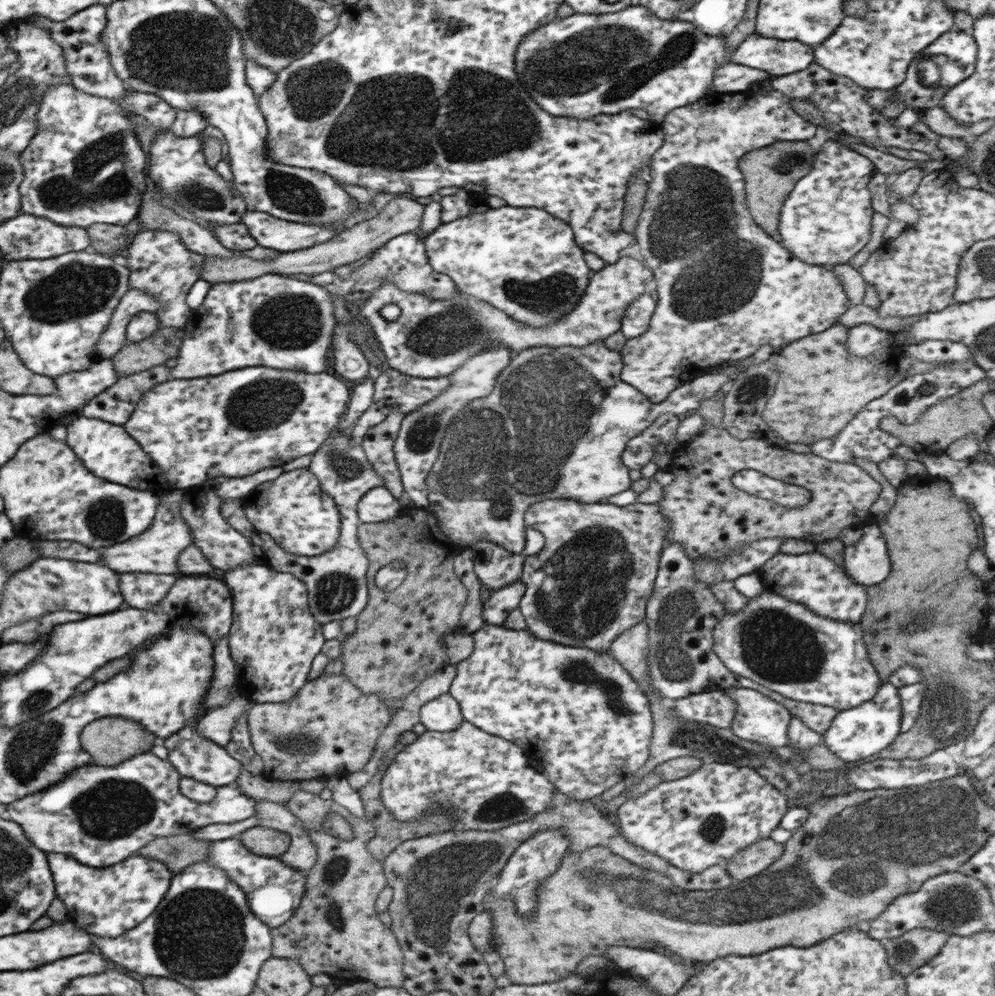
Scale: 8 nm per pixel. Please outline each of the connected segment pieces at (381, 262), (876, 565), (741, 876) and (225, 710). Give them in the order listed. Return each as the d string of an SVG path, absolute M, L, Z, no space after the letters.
M414 233L402 234L392 238L386 245L373 251L367 262L357 267L350 276L356 280L358 286L374 278L381 277L383 283L392 281L404 291L424 293L424 295L436 300L450 299L460 293L450 276L436 272L430 266L424 241L418 239Z
M864 524L861 527L864 532L862 538L845 545L844 569L854 582L870 587L886 580L890 558L879 525Z
M762 838L736 852L723 867L732 878L739 881L752 878L764 872L783 854L784 845L771 839Z
M244 696L234 697L227 705L210 712L196 728L204 739L210 739L225 746L232 738L232 730L239 724L239 719L245 714L248 700Z

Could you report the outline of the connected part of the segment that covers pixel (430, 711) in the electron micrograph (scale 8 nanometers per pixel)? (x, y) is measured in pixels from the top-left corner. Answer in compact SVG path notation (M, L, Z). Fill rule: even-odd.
M449 692L426 702L420 710L420 724L428 731L450 732L465 722L458 701Z

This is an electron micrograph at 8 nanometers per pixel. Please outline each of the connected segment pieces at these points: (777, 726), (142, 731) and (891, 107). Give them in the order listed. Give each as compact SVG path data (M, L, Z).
M724 688L722 691L736 701L736 715L730 730L738 738L766 744L772 747L788 744L788 728L791 725L791 712L784 705L772 700L764 692L748 688Z
M112 716L108 718L98 718L92 724L88 724L84 728L84 732L80 734L80 745L84 746L84 750L91 754L94 764L100 762L100 766L114 766L128 760L130 757L142 753L148 753L158 743L157 736L144 728L142 724L121 718L120 716Z
M953 29L945 32L938 37L930 46L921 50L916 57L912 59L910 66L908 66L905 81L902 82L895 90L886 91L880 89L866 89L864 93L865 102L878 113L881 113L888 119L896 119L902 112L905 111L905 106L913 107L916 112L924 112L933 107L940 107L946 92L952 90L959 82L968 78L975 72L975 65L977 61L978 46L974 40L973 35L966 34L963 31Z

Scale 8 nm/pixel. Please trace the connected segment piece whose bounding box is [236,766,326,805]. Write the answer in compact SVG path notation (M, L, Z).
M242 766L240 776L236 778L236 784L242 794L254 798L257 802L268 800L268 802L278 802L285 805L292 794L297 791L306 791L316 795L326 787L322 779L310 778L308 780L268 780L264 776L254 776Z

